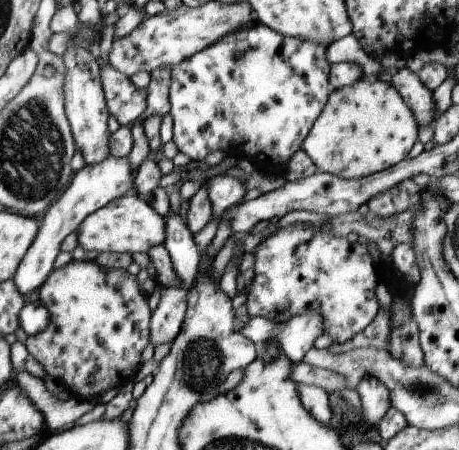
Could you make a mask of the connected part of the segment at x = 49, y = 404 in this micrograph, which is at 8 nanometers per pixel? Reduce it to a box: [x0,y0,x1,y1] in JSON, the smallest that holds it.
[17,370,95,434]

